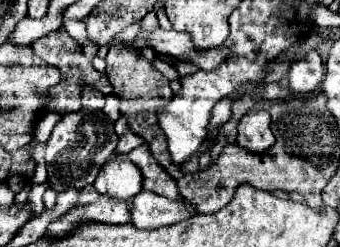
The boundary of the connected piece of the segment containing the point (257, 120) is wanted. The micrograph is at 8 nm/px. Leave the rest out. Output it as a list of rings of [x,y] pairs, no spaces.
[[[251,108],[245,112],[237,126],[237,144],[249,152],[265,152],[269,146],[273,146],[273,134],[269,128],[271,120],[265,110]]]

